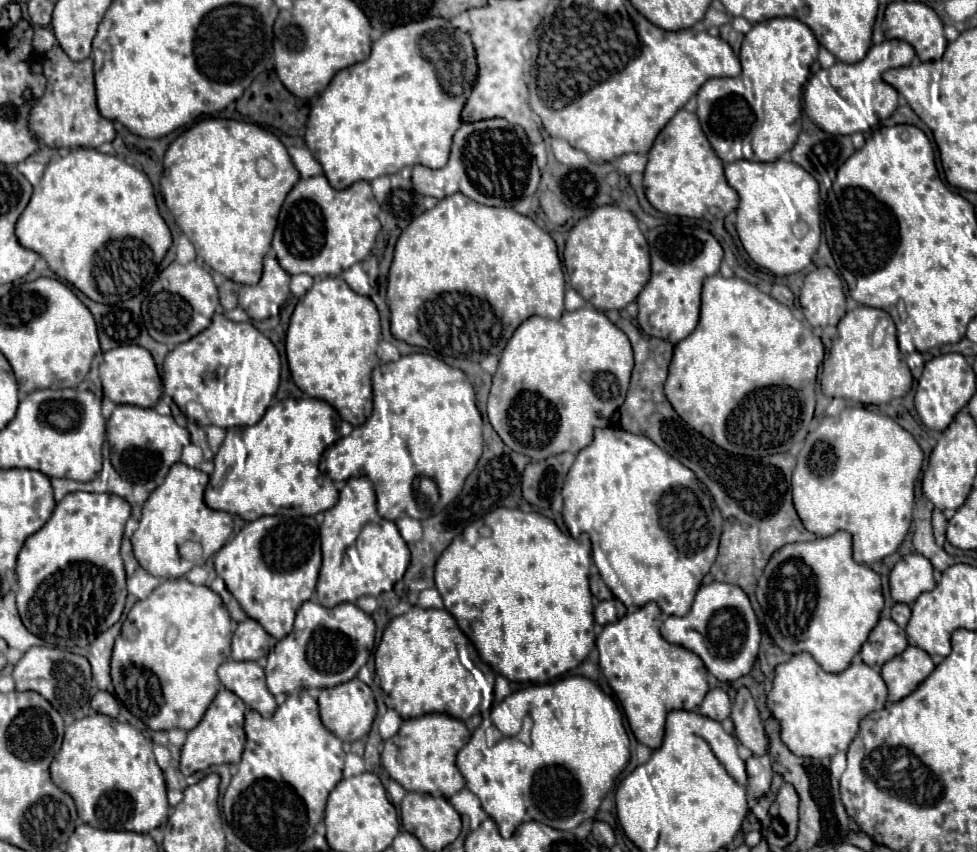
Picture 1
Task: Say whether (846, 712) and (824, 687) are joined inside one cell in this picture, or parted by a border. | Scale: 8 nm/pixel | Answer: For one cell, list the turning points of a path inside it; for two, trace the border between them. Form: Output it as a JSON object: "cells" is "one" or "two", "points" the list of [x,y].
{"cells":"one","points":[[835,698]]}

